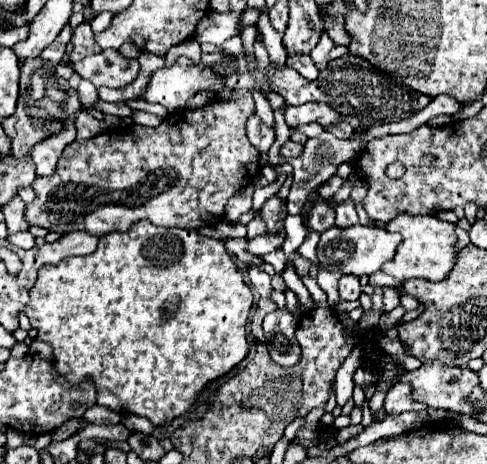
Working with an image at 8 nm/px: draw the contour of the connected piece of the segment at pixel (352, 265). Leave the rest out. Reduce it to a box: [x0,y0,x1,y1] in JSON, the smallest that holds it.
[316,224,400,276]

